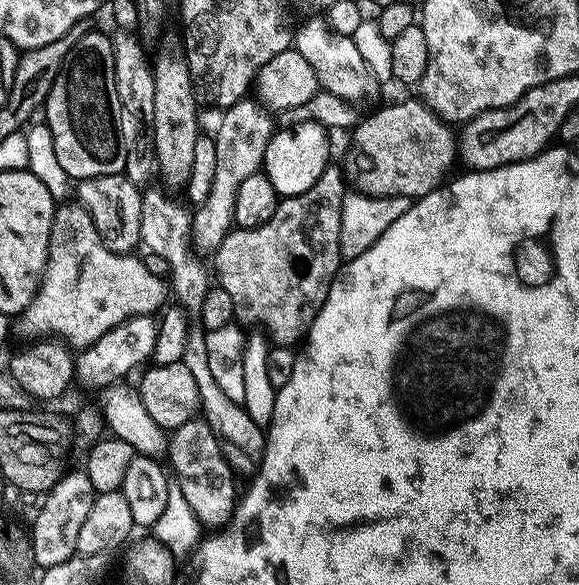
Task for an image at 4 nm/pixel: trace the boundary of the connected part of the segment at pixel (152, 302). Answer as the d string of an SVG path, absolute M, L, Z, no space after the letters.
M81 202L73 203L59 203L54 209L42 279L30 305L17 317L16 328L34 336L30 338L51 336L81 350L133 316L157 313L167 303L168 284L163 277L148 274L137 255L109 252L98 239L88 210Z

